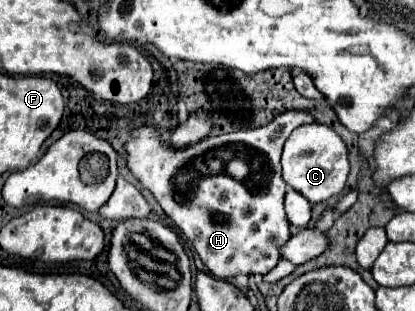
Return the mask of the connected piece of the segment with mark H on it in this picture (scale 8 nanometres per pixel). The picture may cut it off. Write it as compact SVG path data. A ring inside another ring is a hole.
M288 110L262 128L212 136L200 140L196 146L186 150L172 150L162 146L158 132L150 126L142 126L134 130L132 138L126 142L128 168L142 182L142 186L156 196L162 210L194 244L198 256L216 278L232 278L238 274L266 274L278 264L280 260L278 248L290 238L288 230L290 224L284 212L286 182L282 180L282 166L280 166L282 146L292 134L292 130L310 122L314 122L312 114L302 110ZM236 158L246 162L248 166L248 174L238 180L232 176L232 172L228 172L228 164L234 162Z

